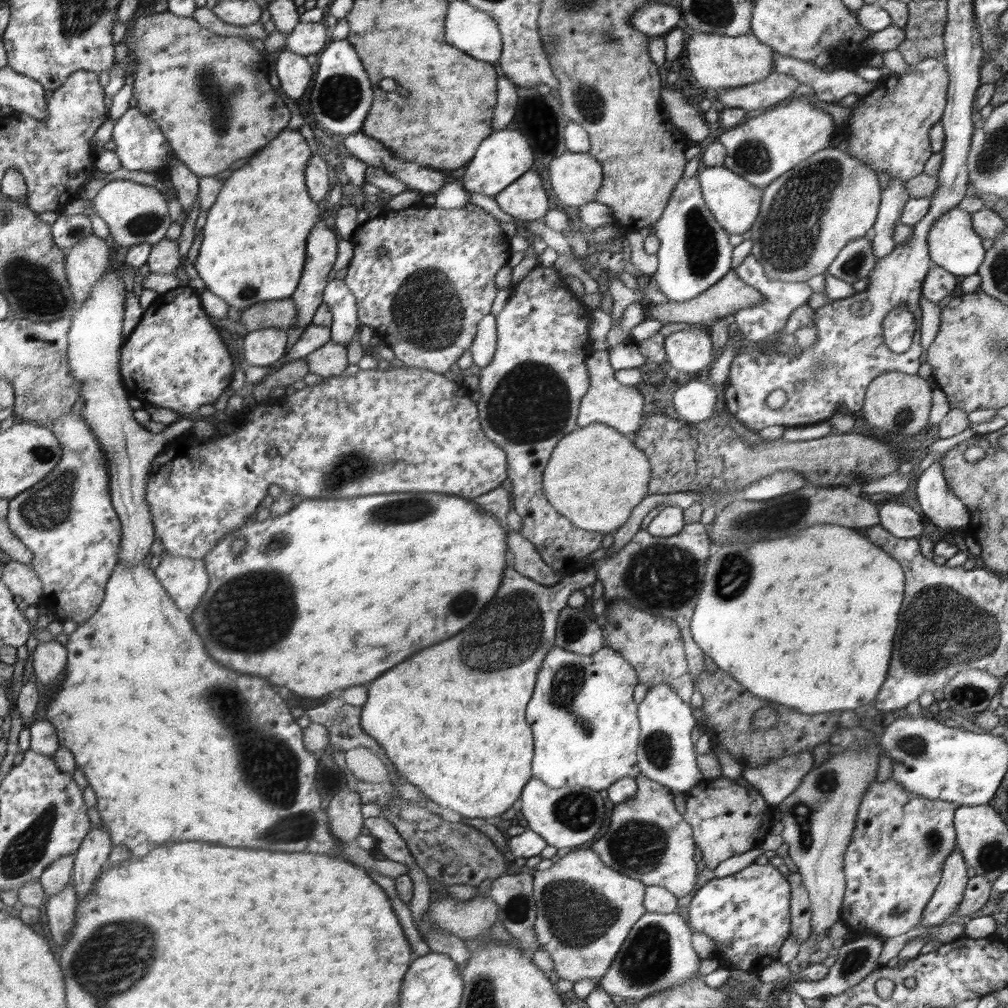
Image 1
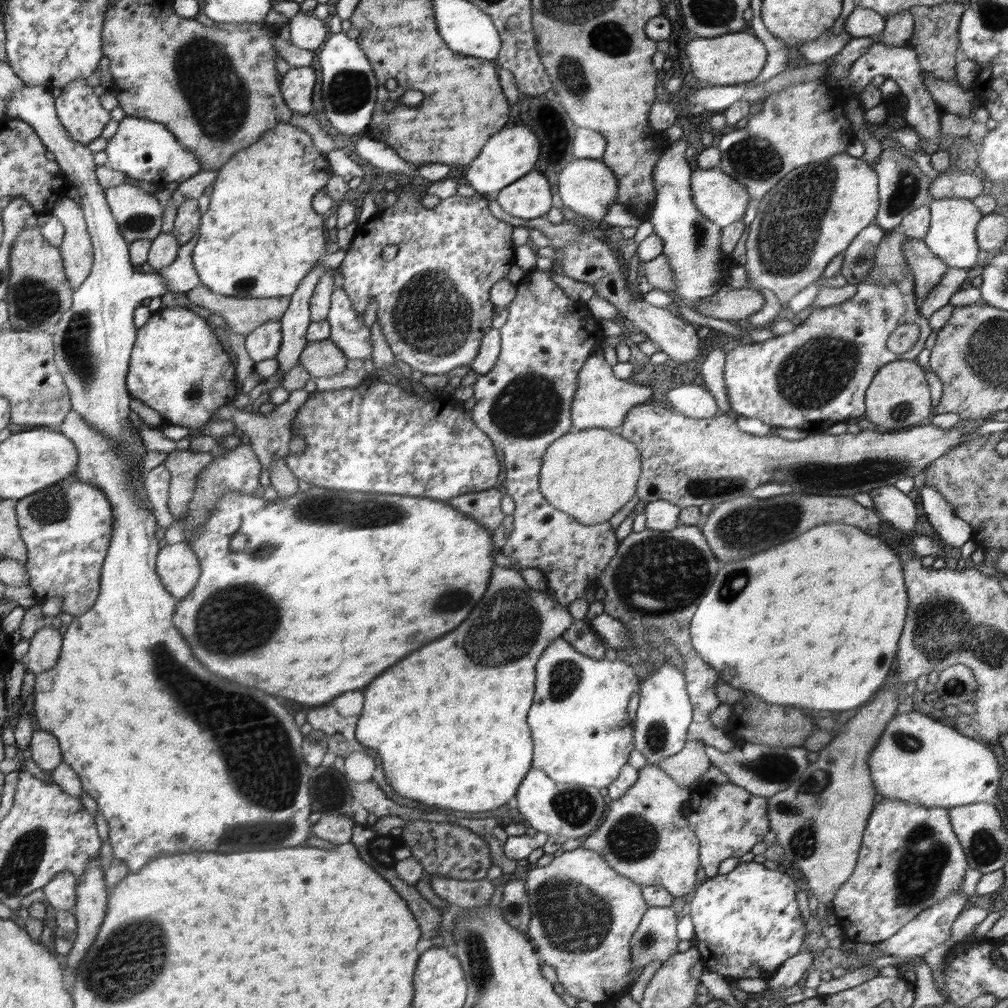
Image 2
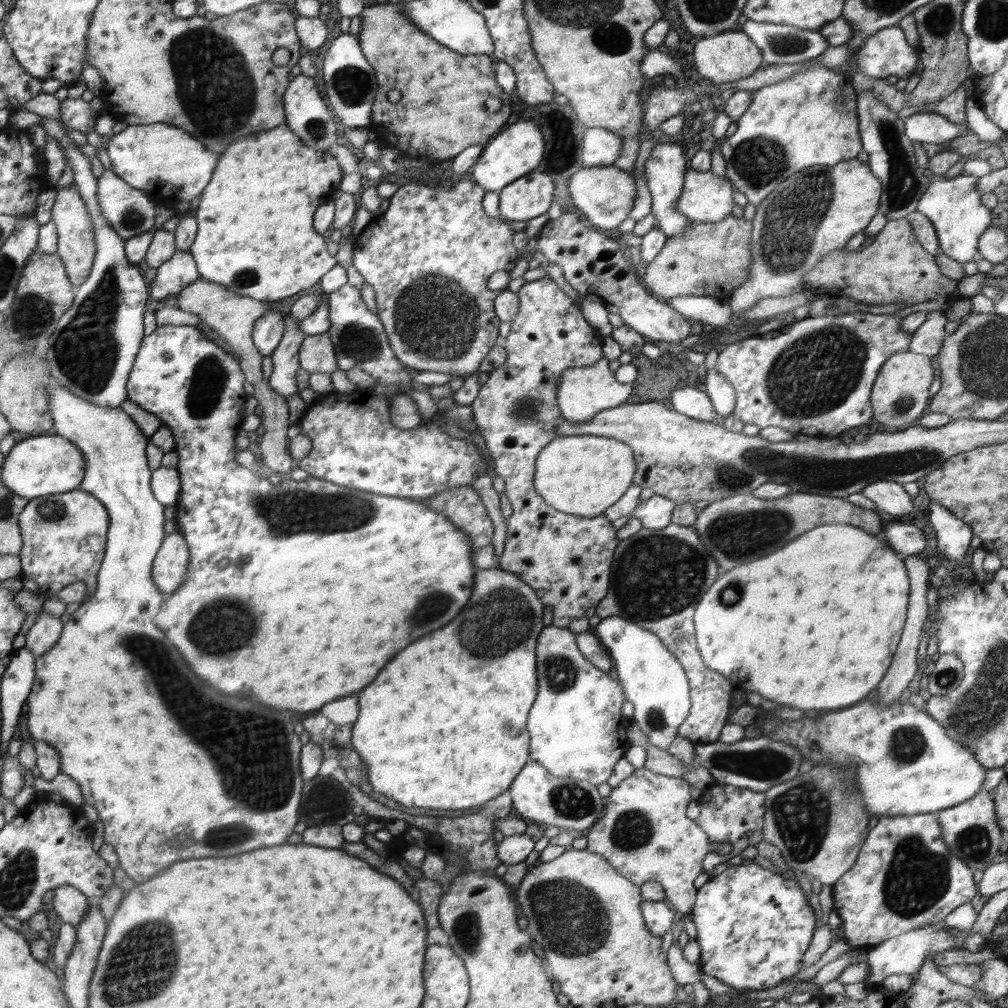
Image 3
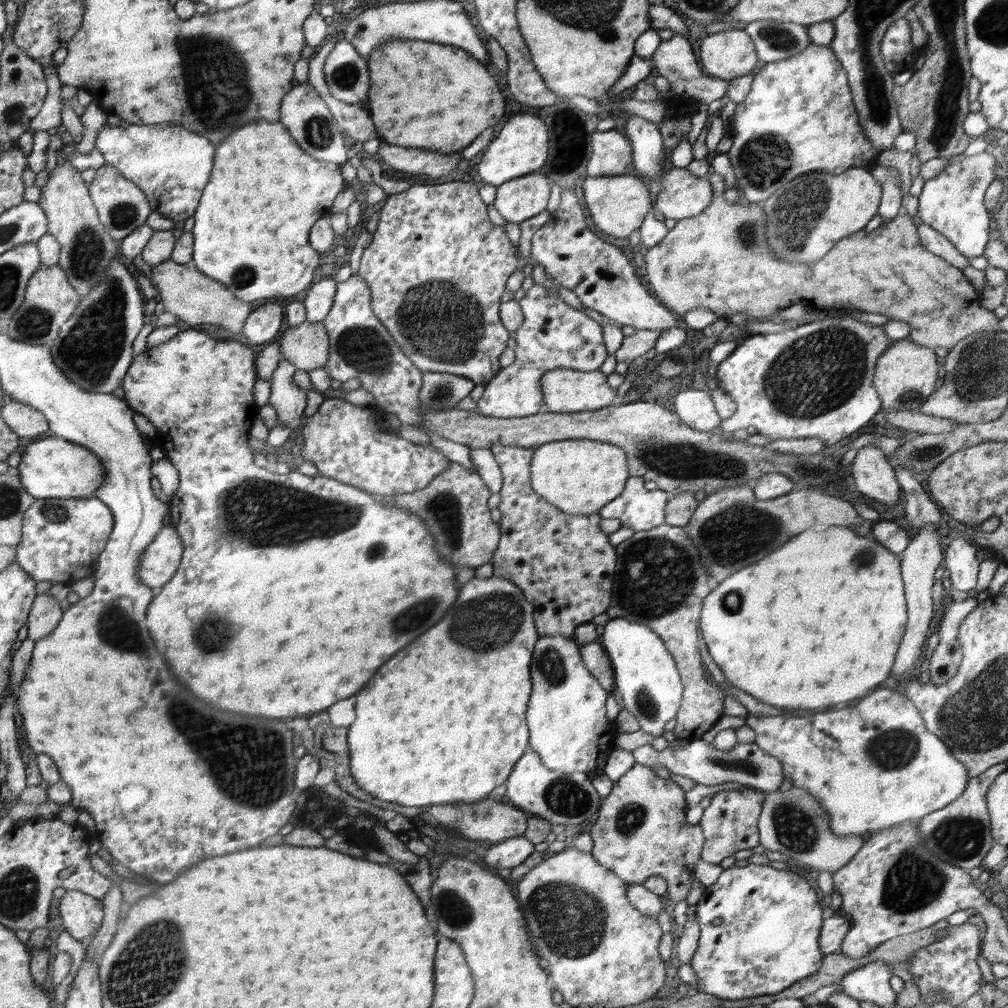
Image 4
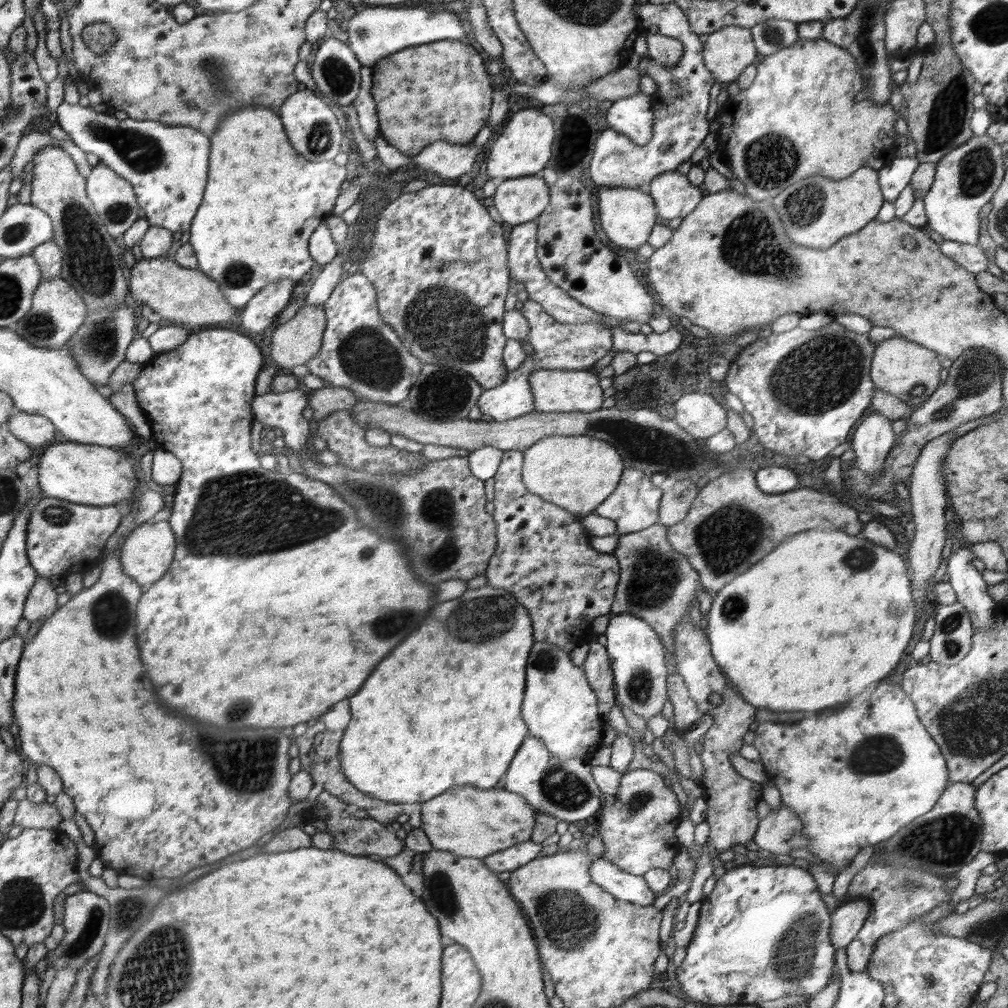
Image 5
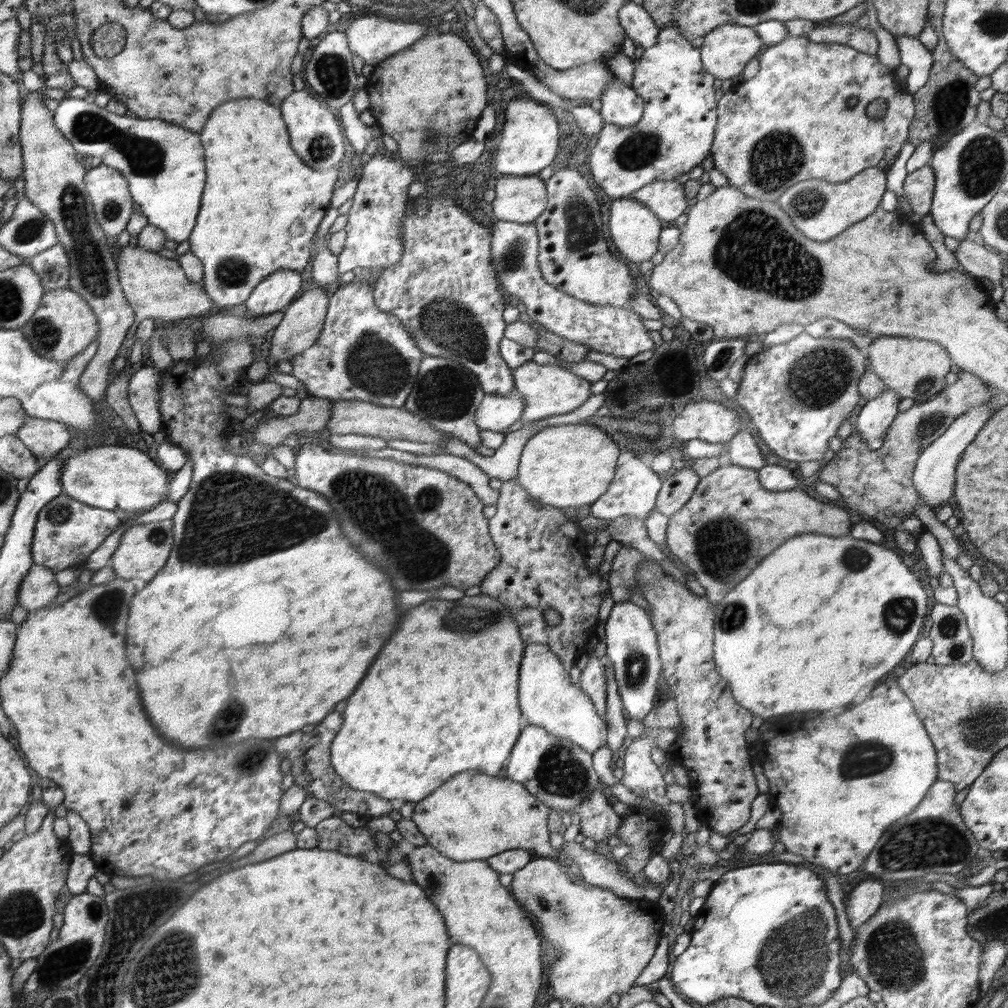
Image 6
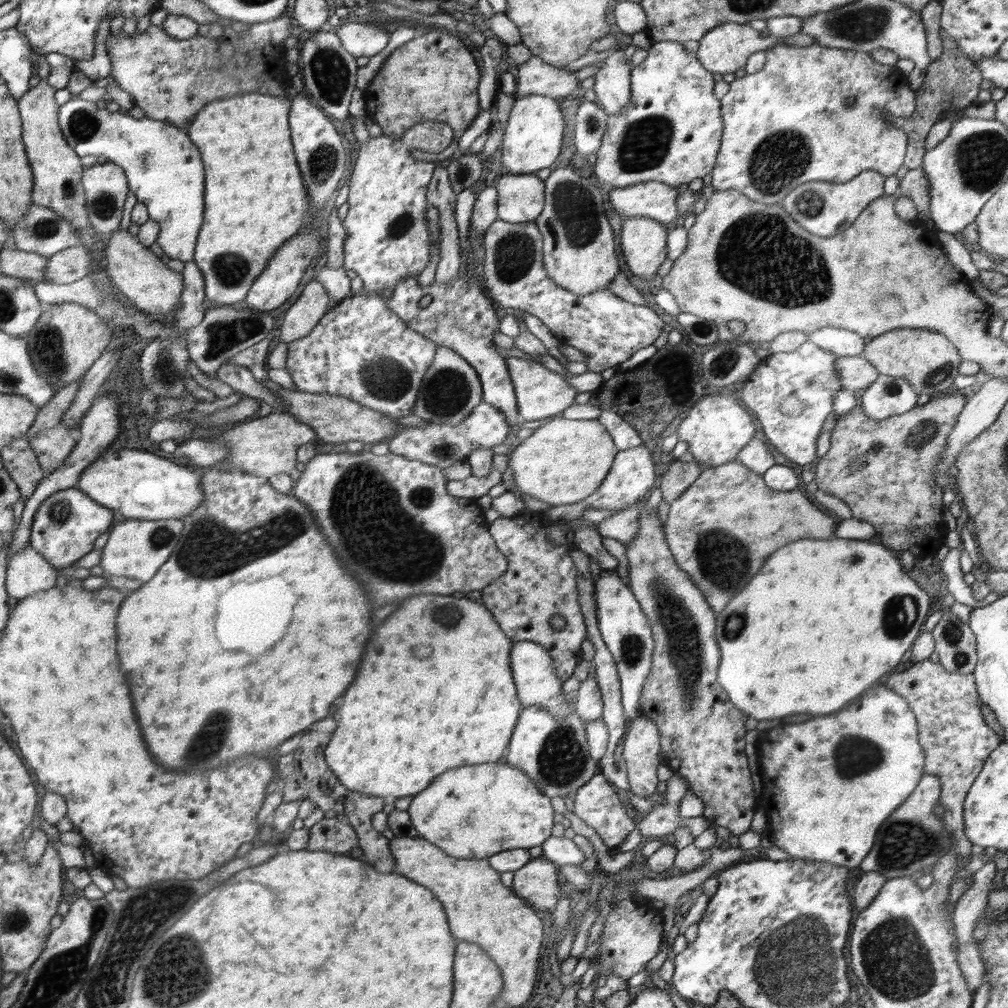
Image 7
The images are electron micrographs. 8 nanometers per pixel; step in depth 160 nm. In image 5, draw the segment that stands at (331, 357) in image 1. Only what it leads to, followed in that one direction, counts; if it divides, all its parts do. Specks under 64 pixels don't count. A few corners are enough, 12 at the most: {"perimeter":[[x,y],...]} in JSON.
{"perimeter":[[306,302],[274,330],[279,368],[306,365],[320,352],[324,306]]}

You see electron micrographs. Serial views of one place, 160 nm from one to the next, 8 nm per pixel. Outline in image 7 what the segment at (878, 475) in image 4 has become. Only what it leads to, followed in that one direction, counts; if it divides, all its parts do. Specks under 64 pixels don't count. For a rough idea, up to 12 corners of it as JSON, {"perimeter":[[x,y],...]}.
{"perimeter":[[879,374],[862,396],[872,420],[916,407],[903,378]]}

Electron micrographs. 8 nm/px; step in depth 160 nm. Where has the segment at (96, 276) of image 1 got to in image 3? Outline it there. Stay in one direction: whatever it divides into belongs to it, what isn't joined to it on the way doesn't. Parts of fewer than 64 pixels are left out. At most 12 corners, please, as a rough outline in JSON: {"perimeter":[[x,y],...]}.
{"perimeter":[[76,186],[57,191],[56,254],[74,287],[92,272],[95,226]]}

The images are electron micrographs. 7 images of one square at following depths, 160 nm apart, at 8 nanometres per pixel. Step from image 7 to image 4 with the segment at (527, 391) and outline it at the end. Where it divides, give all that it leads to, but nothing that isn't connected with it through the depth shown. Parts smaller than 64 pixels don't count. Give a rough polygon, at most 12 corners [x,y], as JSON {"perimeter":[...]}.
{"perimeter":[[599,369],[541,378],[540,413],[581,413],[617,402]]}

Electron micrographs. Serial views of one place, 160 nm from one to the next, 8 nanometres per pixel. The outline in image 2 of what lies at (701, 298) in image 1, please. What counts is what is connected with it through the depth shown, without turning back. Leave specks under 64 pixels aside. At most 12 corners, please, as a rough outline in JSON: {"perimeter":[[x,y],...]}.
{"perimeter":[[722,285],[695,301],[708,318],[737,321],[756,314],[766,297]]}

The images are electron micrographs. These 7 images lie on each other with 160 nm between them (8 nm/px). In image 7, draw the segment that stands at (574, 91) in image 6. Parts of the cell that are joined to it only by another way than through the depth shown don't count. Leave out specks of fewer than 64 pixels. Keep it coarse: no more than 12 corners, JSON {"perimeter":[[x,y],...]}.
{"perimeter":[[533,55],[518,66],[512,95],[562,102],[580,88],[576,71]]}

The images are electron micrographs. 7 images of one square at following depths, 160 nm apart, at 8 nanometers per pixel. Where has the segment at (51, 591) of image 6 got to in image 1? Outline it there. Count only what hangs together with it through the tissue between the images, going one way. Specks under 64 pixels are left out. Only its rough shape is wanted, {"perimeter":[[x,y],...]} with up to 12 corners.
{"perimeter":[[57,640],[38,644],[34,674],[42,685],[66,670],[66,648]]}

